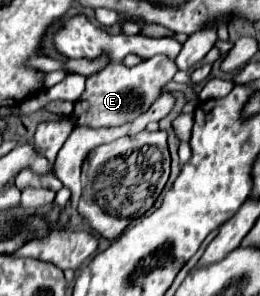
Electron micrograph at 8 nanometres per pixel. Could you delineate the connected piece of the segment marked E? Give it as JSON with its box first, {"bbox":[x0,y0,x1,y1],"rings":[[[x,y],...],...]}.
{"bbox":[69,57,177,127],"rings":[[[151,57],[135,67],[125,67],[123,63],[109,63],[103,71],[87,77],[87,89],[79,101],[75,101],[75,111],[69,117],[73,125],[87,127],[117,127],[133,121],[137,115],[147,111],[151,103],[161,95],[161,87],[173,79],[177,73],[175,59]]]}

